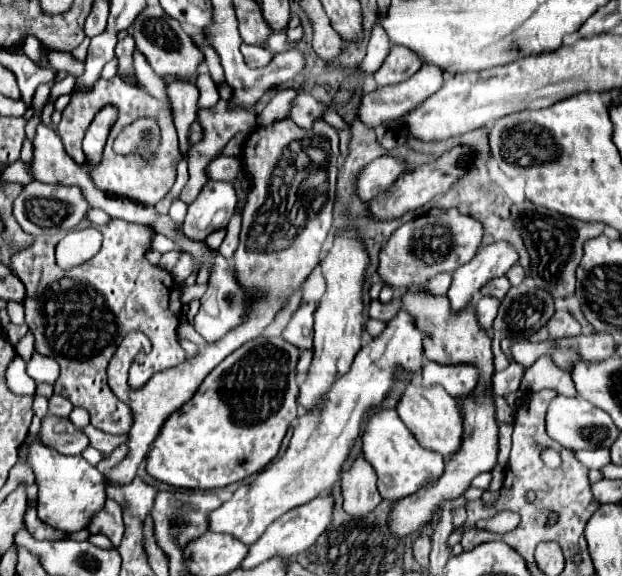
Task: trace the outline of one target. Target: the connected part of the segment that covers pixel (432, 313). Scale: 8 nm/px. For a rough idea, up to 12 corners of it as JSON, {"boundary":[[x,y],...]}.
{"boundary":[[409,288],[369,316],[389,322],[407,310],[439,364],[471,362],[489,384],[491,338],[473,304]]}

